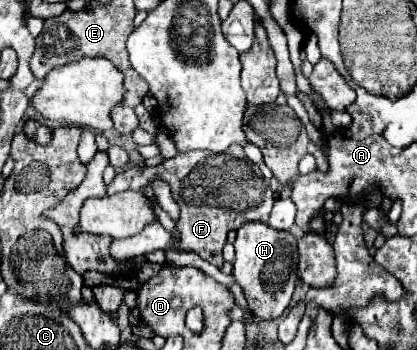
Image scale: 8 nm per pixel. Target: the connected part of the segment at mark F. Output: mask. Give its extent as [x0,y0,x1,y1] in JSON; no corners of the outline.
[106,147,274,267]

